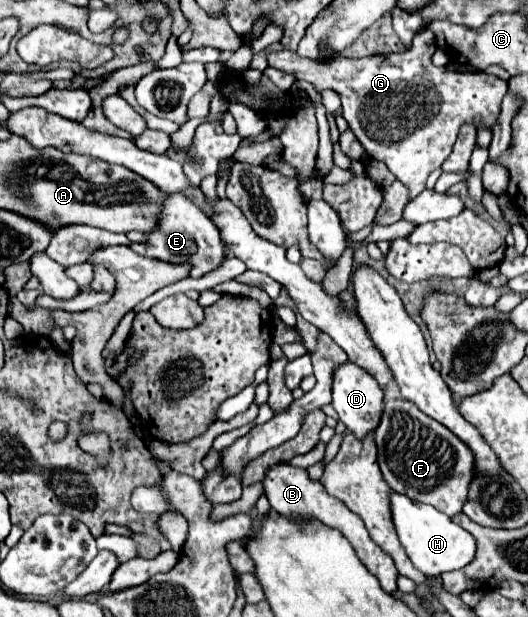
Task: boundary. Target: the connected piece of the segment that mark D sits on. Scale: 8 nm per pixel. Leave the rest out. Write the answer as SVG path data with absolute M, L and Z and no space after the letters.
M344 362L342 366L336 366L332 374L332 406L338 412L344 426L352 434L356 434L356 438L364 438L370 430L378 426L384 408L382 402L384 402L384 392L374 376L370 376L354 362Z

